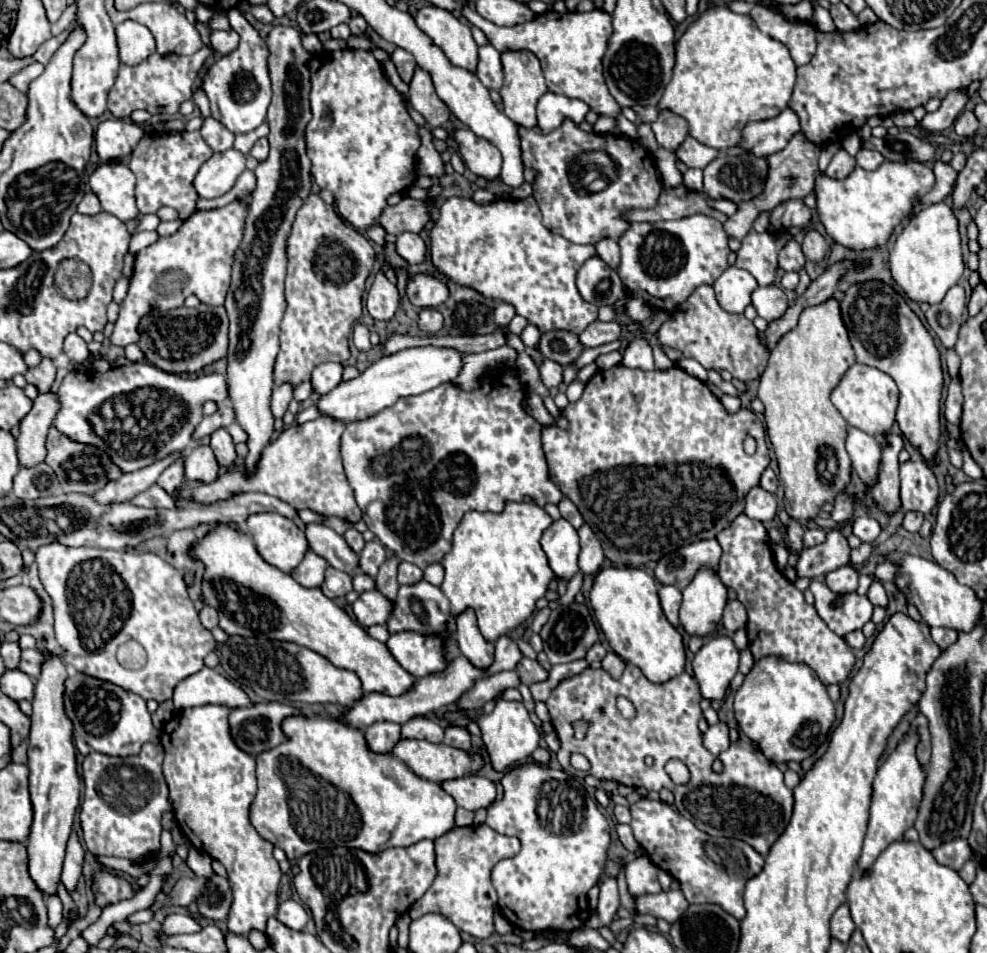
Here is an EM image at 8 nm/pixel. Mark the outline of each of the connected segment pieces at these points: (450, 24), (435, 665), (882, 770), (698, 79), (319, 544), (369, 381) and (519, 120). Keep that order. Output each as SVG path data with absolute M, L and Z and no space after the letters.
M424 5L416 13L416 23L434 39L434 43L438 43L438 47L442 47L454 65L476 71L478 45L474 43L466 23L436 5Z
M402 631L392 634L386 647L414 677L426 677L430 671L442 671L442 667L446 667L442 637L424 637L412 631Z
M908 735L902 743L898 743L896 751L878 767L872 785L872 799L870 799L870 817L868 817L868 831L862 845L862 855L858 859L858 873L866 873L866 869L874 863L874 859L894 841L898 841L908 827L914 825L918 803L922 801L922 783L926 781L926 771L918 765L916 759L916 735Z
M714 7L700 13L678 41L674 75L658 107L684 117L696 141L726 149L740 145L744 125L782 113L794 83L796 65L782 43L764 35L748 15Z
M312 523L306 525L306 539L316 555L326 559L328 565L334 569L340 569L348 575L352 575L358 569L358 555L348 547L342 535L338 535L334 529L322 525L322 523Z
M426 345L426 347L402 349L394 355L386 355L378 359L356 379L342 381L334 391L322 395L318 401L318 409L322 415L342 419L344 423L350 423L354 419L366 419L386 407L392 407L400 397L420 395L442 383L452 383L460 375L462 365L464 365L462 353L452 347Z
M504 51L502 67L504 67L504 87L500 89L500 95L502 95L504 115L510 117L516 125L534 127L536 125L536 103L548 91L538 57L530 51Z

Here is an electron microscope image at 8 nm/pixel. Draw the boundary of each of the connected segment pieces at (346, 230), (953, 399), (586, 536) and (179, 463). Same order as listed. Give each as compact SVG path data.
M312 193L312 195L308 197L308 201L306 201L306 205L304 205L302 211L304 211L304 213L310 211L312 217L310 217L310 221L306 219L304 223L294 223L292 233L290 233L290 239L288 239L288 275L286 275L286 303L288 303L288 307L286 307L284 317L282 317L282 323L280 323L280 353L278 353L276 365L274 365L274 385L290 383L292 387L300 385L302 381L308 381L312 369L314 369L316 365L320 365L320 363L326 363L326 361L344 363L344 361L350 359L348 337L350 337L350 333L352 333L354 323L356 323L356 321L360 319L360 315L362 315L362 293L364 293L366 279L368 279L368 275L370 275L370 271L372 271L372 267L374 267L374 259L376 259L370 241L368 241L364 235L360 235L354 227L348 227L348 223L334 211L334 207L328 205L324 199L320 199L316 193Z
M954 377L952 383L950 383L950 387L948 387L948 397L946 397L946 405L944 405L944 415L946 415L948 423L954 423L954 425L960 423L962 401L964 401L962 385L960 385L960 379Z
M582 525L578 529L578 535L580 535L580 571L584 575L594 575L600 571L602 563L604 563L604 553L602 553L602 547L598 543L598 539L594 537L592 529L588 525Z
M180 457L170 467L166 467L166 471L158 477L158 485L170 493L174 491L174 487L180 487L184 479L186 479L184 477L184 457Z

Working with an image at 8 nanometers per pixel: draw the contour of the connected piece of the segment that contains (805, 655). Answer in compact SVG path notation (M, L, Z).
M742 513L730 527L720 531L716 539L722 547L718 577L726 587L736 591L738 601L748 611L746 633L750 641L748 649L754 661L772 655L788 663L804 663L820 677L824 685L842 685L848 679L856 659L844 639L828 629L816 609L804 601L802 591L796 589L796 585L790 583L776 567L764 525Z

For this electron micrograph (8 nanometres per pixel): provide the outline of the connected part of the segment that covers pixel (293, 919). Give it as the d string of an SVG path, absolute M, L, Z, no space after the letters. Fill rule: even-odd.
M292 899L288 901L282 901L278 905L278 913L276 913L276 919L280 923L284 923L286 927L294 929L294 931L302 931L306 927L306 921L308 921L308 913L304 911L304 907Z

